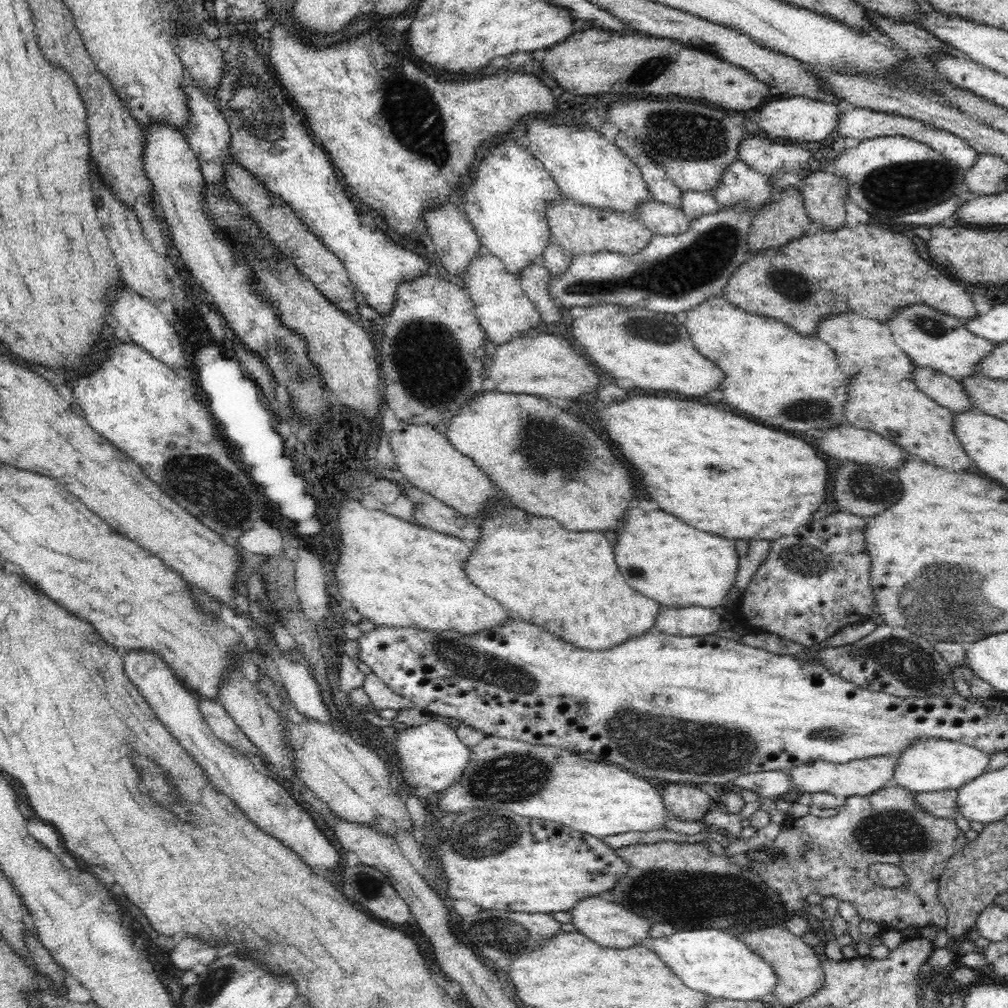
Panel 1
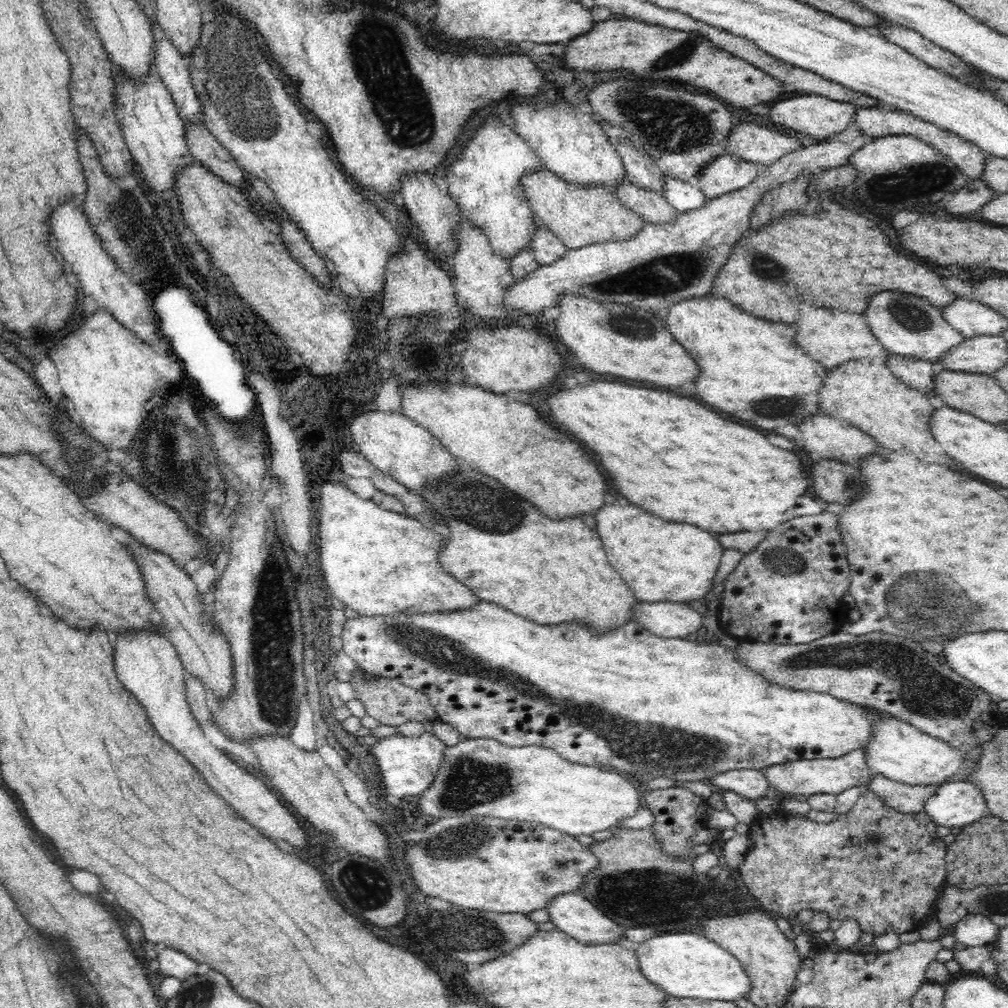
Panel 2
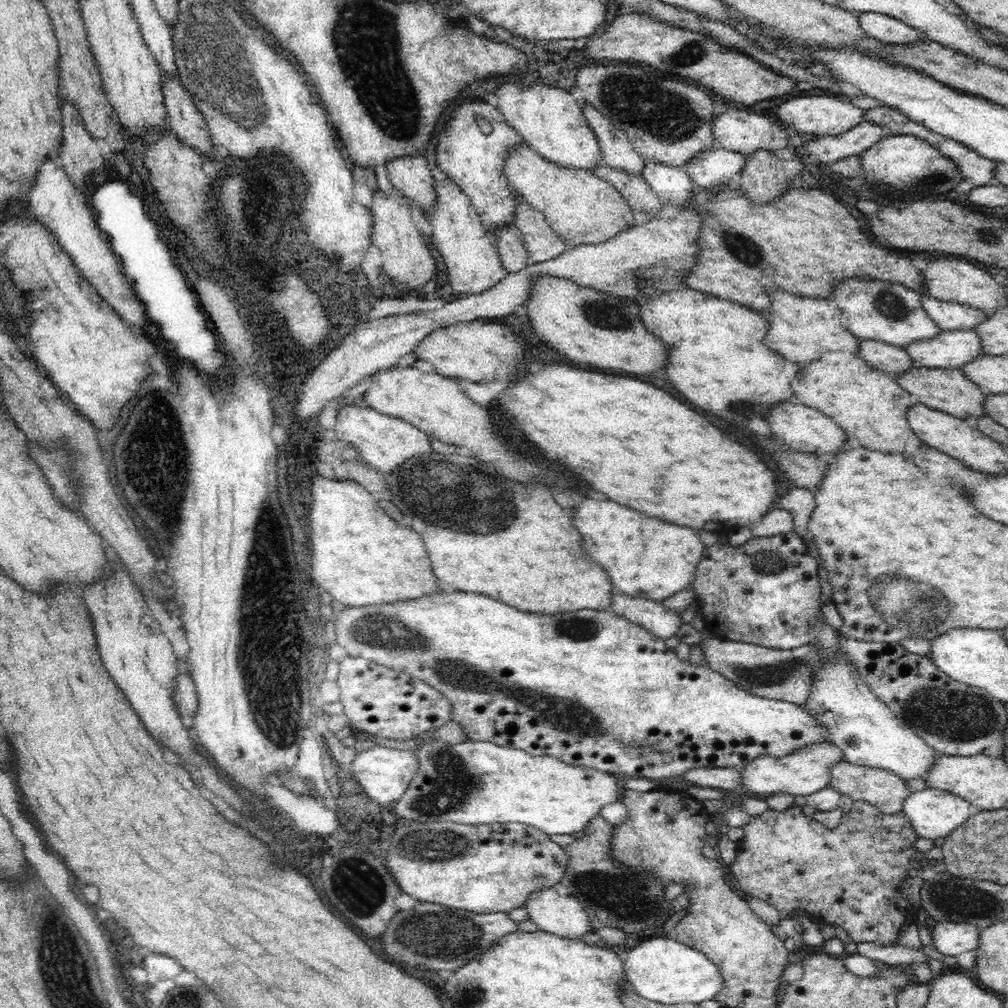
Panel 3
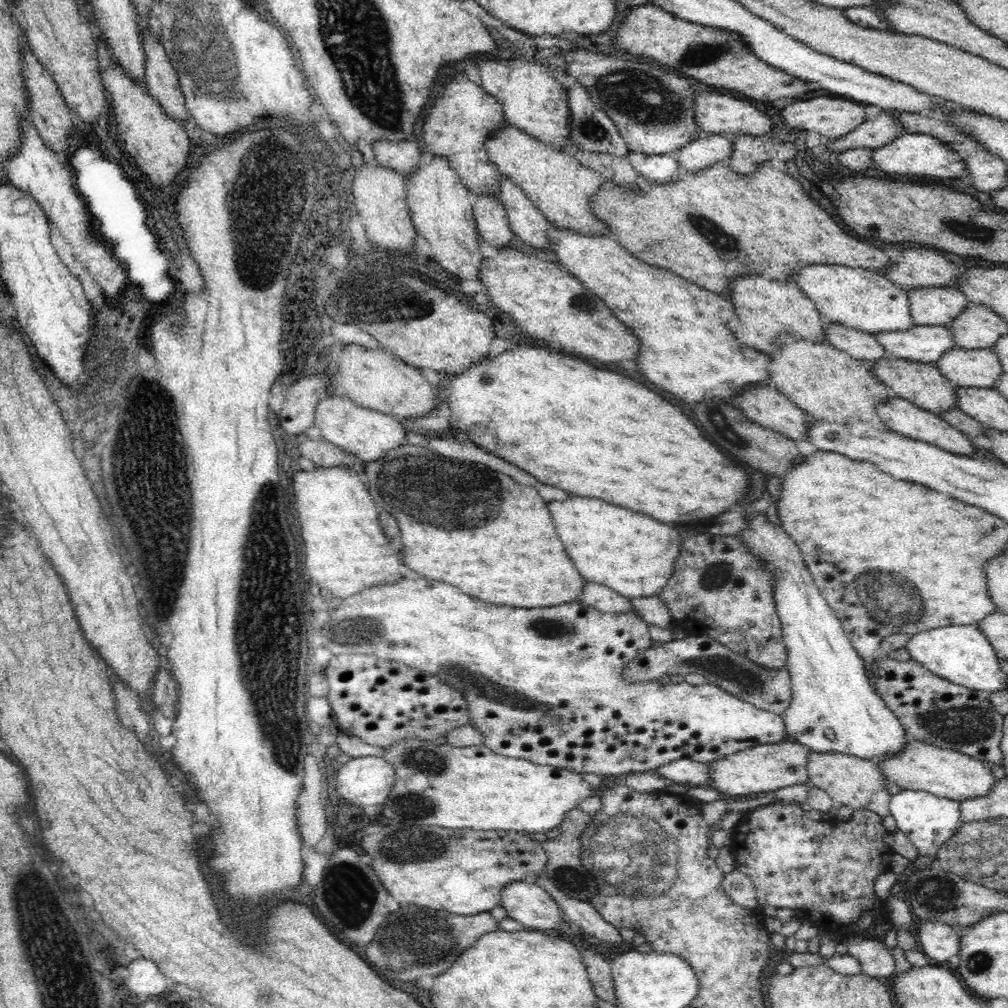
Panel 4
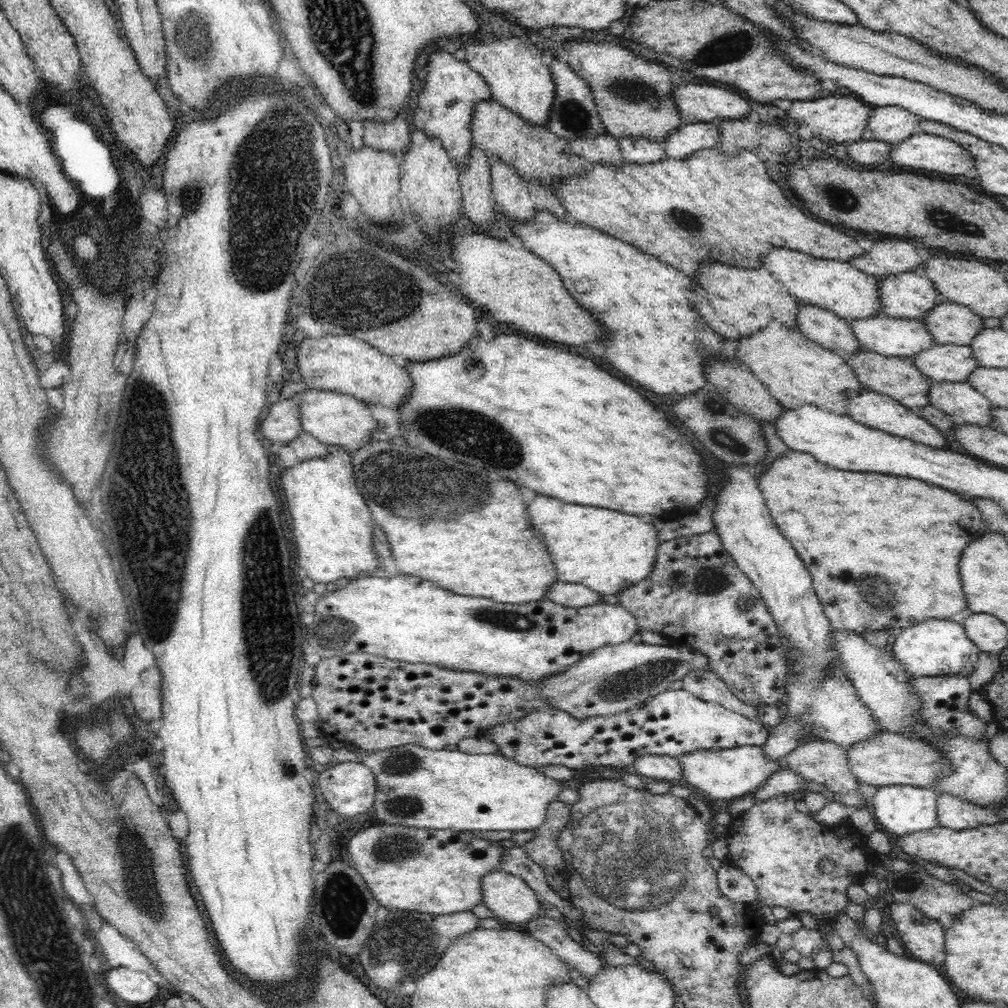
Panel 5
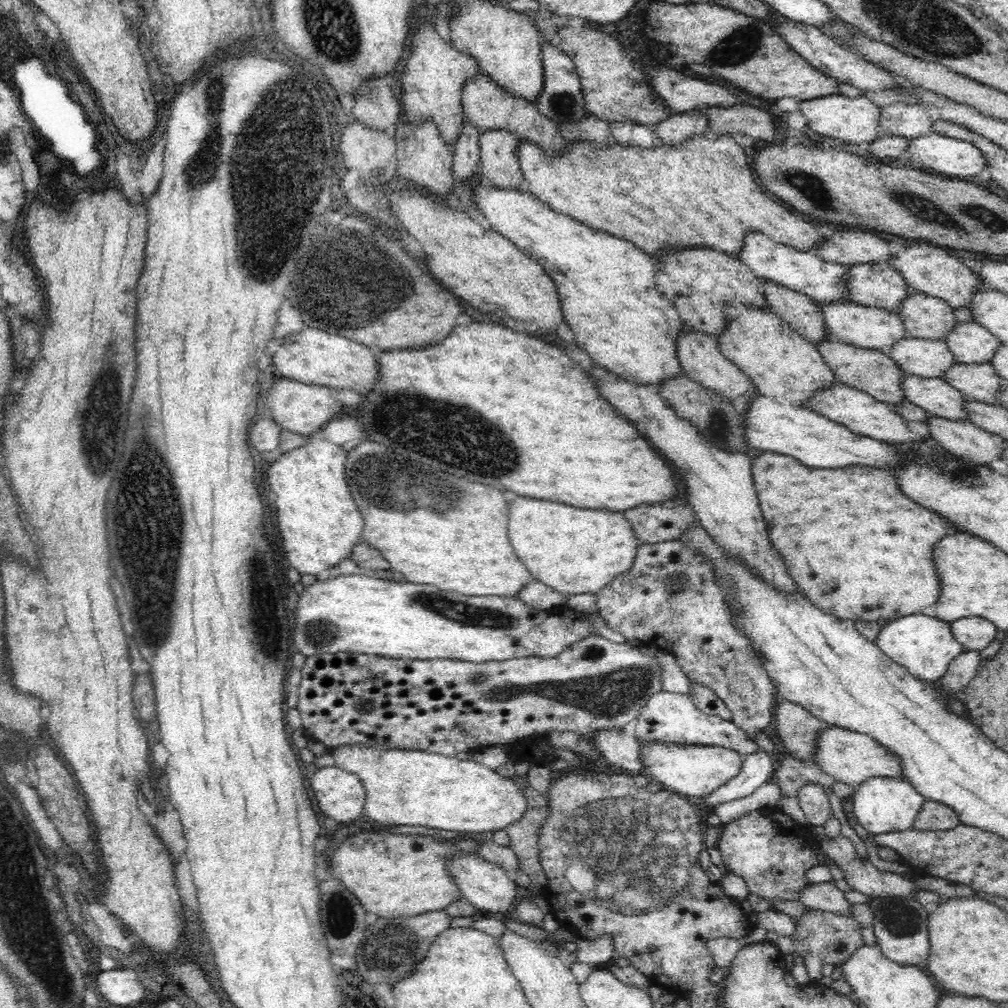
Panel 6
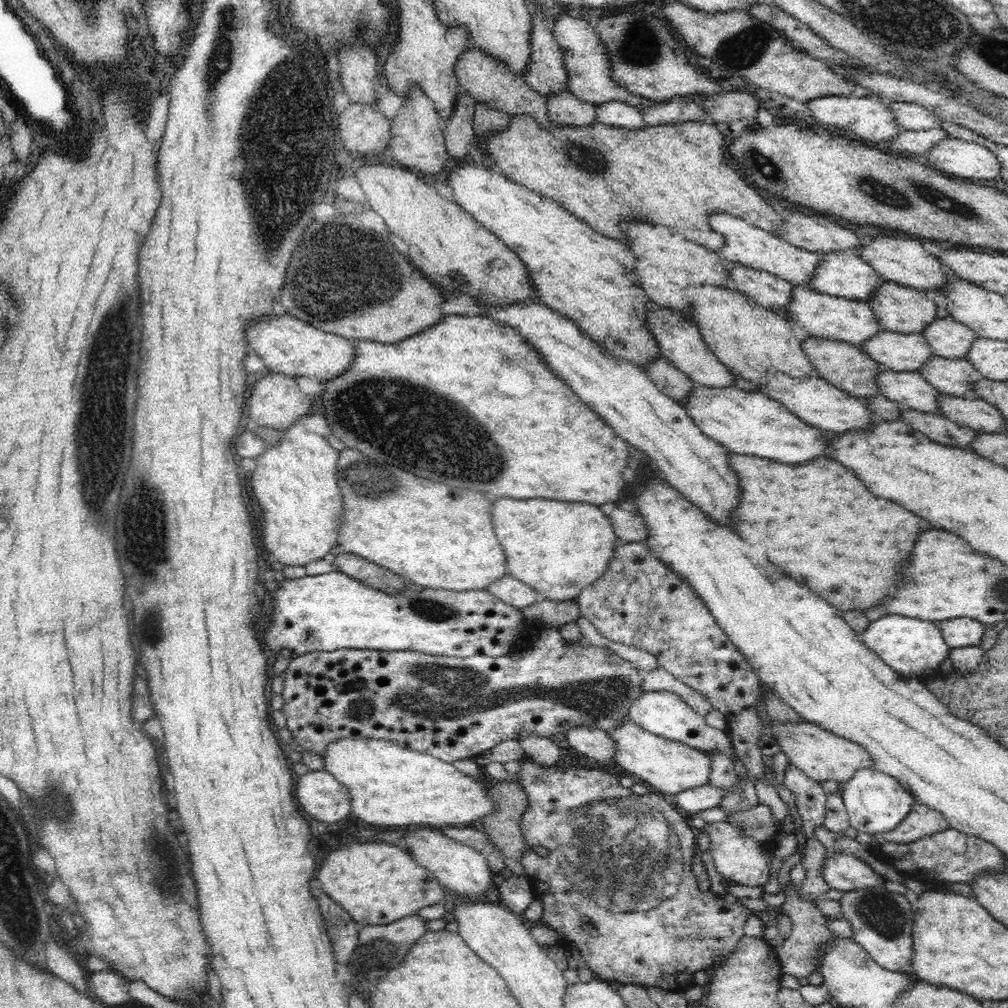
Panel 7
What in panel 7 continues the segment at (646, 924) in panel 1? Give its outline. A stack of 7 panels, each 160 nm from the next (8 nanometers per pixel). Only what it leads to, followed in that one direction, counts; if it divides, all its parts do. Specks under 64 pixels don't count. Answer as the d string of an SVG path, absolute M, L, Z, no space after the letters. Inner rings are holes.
M432 827L418 828L404 836L403 847L413 856L413 859L428 872L432 873L442 885L448 887L465 898L480 898L488 888L496 887L493 882L492 870L488 865L486 853L474 850L470 846L444 835L442 831Z

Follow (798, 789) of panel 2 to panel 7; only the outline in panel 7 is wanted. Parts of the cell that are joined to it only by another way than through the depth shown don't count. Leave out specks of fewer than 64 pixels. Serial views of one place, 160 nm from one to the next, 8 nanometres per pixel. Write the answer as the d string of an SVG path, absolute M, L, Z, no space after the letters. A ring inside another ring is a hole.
M630 718L612 729L609 737L616 744L614 764L632 774L632 778L643 780L643 784L653 792L671 796L690 788L708 785L712 772L711 752L698 751L679 742L647 733Z

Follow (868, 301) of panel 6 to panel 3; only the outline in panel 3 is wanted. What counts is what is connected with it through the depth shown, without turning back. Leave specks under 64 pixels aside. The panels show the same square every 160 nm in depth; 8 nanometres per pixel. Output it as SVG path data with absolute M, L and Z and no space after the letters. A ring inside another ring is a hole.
M921 296L922 307L940 331L974 330L988 314L972 306L943 302L936 298Z

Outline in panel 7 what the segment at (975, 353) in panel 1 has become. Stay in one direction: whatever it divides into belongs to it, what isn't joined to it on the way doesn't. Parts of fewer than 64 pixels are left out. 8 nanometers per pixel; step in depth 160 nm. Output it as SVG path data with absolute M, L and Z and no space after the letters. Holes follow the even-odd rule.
M713 214L709 218L709 225L714 232L723 236L721 255L726 262L740 263L748 268L766 271L790 282L792 286L810 288L810 280L814 278L814 271L818 268L819 256L816 253L798 248L734 215Z

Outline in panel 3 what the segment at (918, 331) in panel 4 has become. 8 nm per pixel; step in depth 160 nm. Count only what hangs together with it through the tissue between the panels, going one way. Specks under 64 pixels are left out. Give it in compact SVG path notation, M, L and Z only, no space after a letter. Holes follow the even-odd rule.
M942 330L932 340L910 343L903 349L917 366L958 369L985 354L981 343L974 330Z

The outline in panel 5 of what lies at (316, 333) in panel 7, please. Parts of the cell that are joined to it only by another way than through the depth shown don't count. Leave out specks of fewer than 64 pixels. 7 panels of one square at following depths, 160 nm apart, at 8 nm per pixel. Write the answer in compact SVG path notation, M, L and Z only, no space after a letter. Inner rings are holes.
M324 336L322 338L306 338L298 346L296 364L302 375L302 380L313 389L334 391L340 394L348 394L364 404L382 404L388 408L400 408L406 398L410 398L410 375L399 360L382 354L380 350L371 344L354 336Z

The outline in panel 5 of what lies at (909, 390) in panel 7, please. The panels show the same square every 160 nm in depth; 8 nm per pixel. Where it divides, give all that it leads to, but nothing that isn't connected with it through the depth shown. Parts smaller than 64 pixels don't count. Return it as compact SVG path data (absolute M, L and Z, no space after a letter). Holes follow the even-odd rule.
M931 381L927 396L929 406L951 416L956 425L995 428L990 414L994 405L967 382Z

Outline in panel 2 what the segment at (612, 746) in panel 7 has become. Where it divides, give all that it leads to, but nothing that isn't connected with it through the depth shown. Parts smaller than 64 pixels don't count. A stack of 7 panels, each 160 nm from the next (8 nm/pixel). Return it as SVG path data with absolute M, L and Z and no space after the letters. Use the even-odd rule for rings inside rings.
M728 770L718 776L712 776L708 782L722 790L737 792L748 799L760 799L768 790L768 781L764 779L762 770Z

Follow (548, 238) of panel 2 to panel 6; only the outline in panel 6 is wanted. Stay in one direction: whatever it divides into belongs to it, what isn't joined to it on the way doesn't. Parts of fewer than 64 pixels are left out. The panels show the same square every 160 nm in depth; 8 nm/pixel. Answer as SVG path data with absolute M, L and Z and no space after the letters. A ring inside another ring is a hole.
M502 129L479 132L479 172L490 179L494 187L527 188L517 157L519 141L514 133Z

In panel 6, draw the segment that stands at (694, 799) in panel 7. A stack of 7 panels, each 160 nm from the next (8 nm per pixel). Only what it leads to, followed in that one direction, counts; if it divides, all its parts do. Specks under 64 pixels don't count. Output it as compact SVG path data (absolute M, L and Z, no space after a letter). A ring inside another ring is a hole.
M758 750L753 754L746 755L742 769L738 776L728 780L728 784L718 787L710 794L700 797L704 806L716 806L728 800L750 796L758 787L772 781L774 774L774 762L772 756L764 750Z

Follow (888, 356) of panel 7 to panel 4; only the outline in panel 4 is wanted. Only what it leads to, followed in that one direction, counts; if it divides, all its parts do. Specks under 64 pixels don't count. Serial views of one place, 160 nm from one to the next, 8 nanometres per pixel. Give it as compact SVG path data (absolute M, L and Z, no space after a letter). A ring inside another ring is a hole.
M957 349L949 350L940 355L940 358L934 363L935 367L955 387L980 387L992 389L998 377L1004 373L1002 365L999 364L998 355L991 349Z

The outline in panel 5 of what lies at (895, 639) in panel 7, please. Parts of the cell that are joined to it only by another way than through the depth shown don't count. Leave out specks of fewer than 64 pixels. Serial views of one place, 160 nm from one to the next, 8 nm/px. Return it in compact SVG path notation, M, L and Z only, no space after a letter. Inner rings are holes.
M926 619L903 628L892 644L892 652L895 659L906 668L905 672L914 678L957 674L971 676L981 653L967 638L966 631L958 619Z

